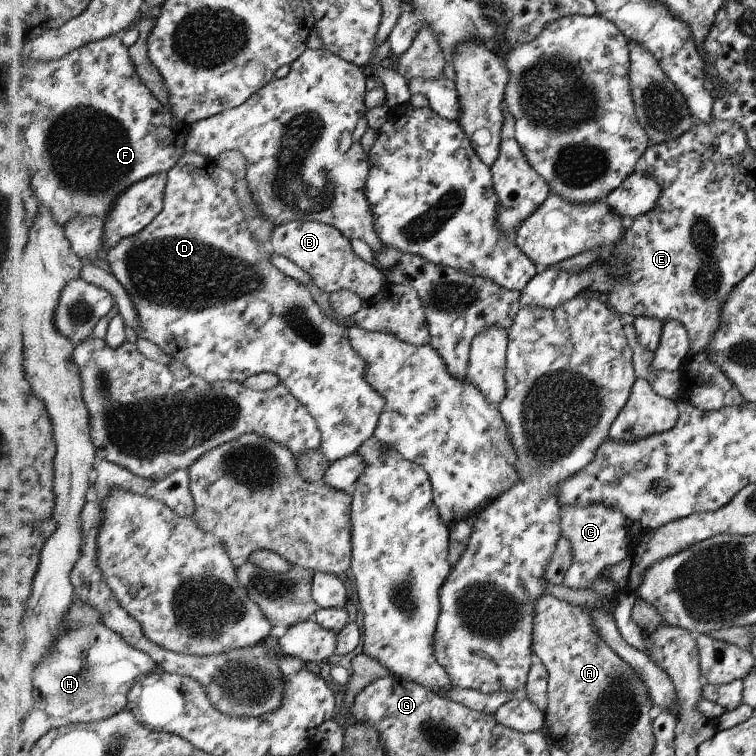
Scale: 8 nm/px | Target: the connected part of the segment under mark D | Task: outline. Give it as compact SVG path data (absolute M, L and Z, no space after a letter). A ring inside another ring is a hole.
M187 152L184 158L169 172L166 204L162 214L140 234L126 238L114 250L106 254L113 273L130 293L138 312L140 312L140 326L132 332L134 332L136 339L148 339L159 344L169 355L180 359L187 365L192 374L201 376L211 383L226 382L226 378L243 383L251 376L262 372L276 373L279 382L282 382L290 390L290 394L294 394L294 398L298 398L298 402L302 402L302 406L306 406L310 414L317 420L322 434L321 453L331 462L338 461L342 457L356 452L368 438L376 433L382 410L385 410L386 399L382 394L378 394L378 391L374 390L374 387L370 386L366 380L366 362L358 354L358 351L354 350L349 339L349 330L332 320L332 317L336 317L333 313L329 316L322 312L322 308L314 302L310 290L305 285L301 285L297 280L282 274L282 271L270 262L270 254L267 250L262 250L264 244L258 244L258 238L250 230L246 212L244 212L240 198L236 194L236 182L238 182L236 176L230 170L220 166L217 158L208 158L208 156L202 156L198 152ZM254 304L258 304L258 328L254 324L246 322L246 318L244 318L244 312L248 308L252 308Z

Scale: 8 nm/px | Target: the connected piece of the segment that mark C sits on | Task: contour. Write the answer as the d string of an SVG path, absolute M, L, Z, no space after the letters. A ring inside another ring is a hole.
M590 504L588 508L568 506L561 508L562 537L574 546L574 564L566 570L564 586L570 588L592 588L600 596L616 597L619 588L604 576L604 570L622 562L629 554L627 533L629 522L621 510L604 504Z

